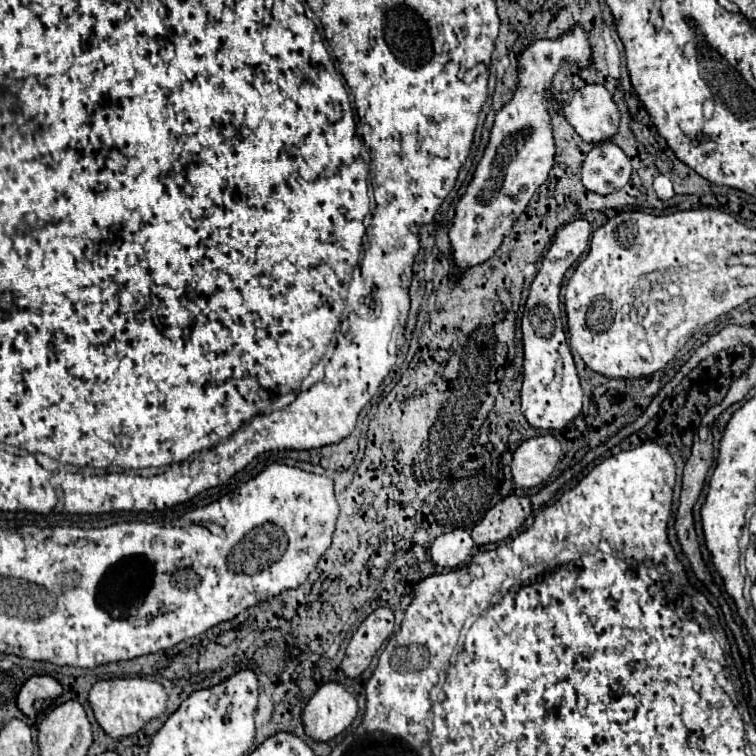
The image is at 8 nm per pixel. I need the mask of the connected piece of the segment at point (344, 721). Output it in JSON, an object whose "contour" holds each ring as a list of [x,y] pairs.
{"contour":[[[322,684],[304,708],[302,720],[308,736],[320,742],[336,738],[358,714],[358,702],[344,684]]]}

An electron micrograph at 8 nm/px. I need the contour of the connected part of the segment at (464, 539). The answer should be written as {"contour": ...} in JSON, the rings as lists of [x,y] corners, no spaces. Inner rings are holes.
{"contour":[[[456,528],[432,542],[430,556],[432,560],[438,560],[438,564],[444,564],[444,568],[456,568],[468,558],[472,546],[472,536],[464,528]]]}

